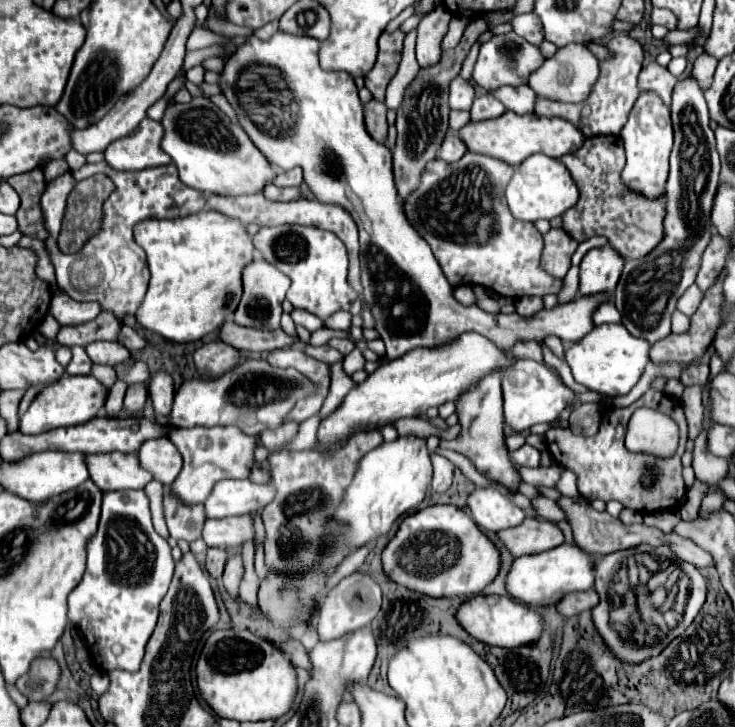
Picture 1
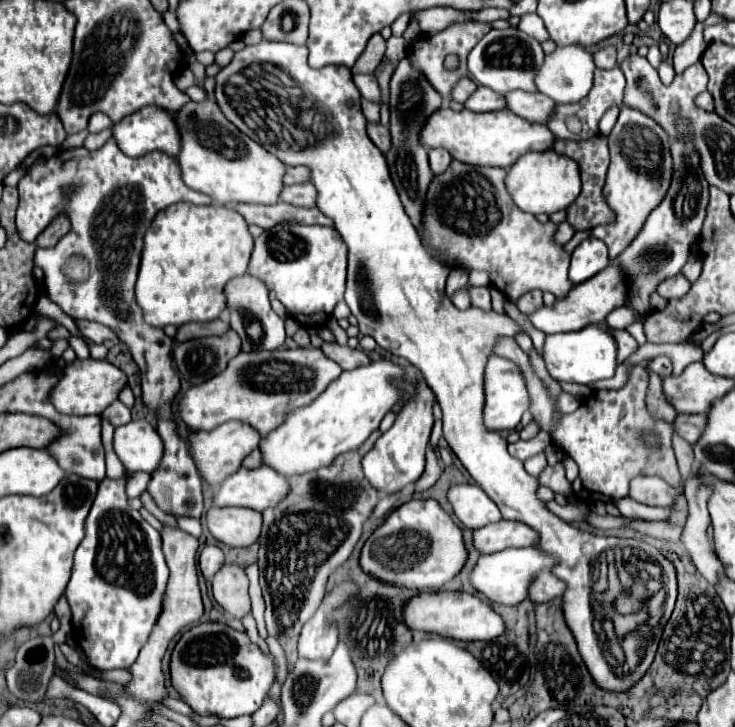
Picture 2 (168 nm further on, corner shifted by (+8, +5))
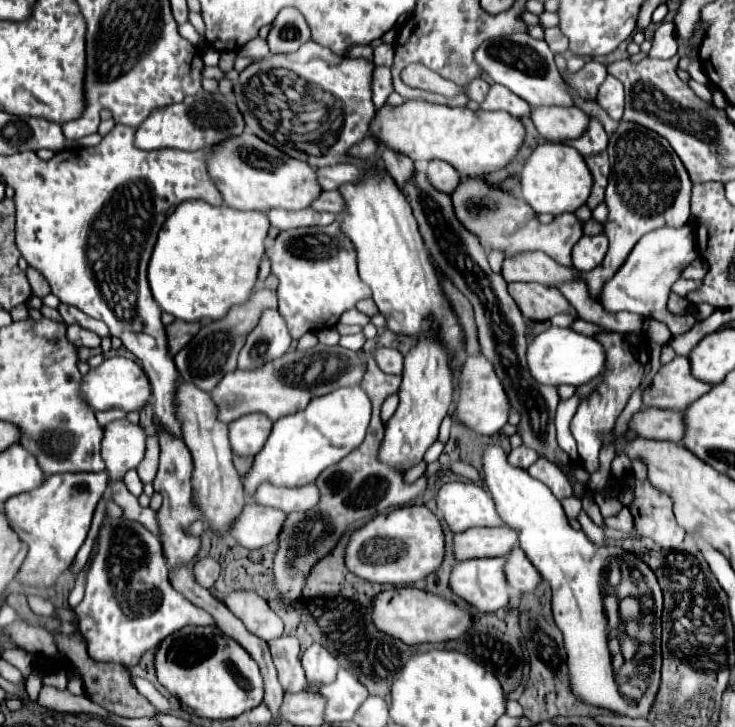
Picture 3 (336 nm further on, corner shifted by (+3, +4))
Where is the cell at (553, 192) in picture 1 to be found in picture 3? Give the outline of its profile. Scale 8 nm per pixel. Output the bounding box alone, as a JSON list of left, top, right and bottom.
[521,142,593,216]

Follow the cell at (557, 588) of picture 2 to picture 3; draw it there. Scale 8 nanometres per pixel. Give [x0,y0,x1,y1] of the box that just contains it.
[505,548,541,592]

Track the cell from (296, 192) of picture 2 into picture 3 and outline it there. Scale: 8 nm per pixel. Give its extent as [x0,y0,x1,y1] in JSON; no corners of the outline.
[311,190,345,216]

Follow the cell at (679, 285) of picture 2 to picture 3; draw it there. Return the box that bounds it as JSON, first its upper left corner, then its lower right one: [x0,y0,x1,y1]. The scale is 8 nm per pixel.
[683,258,707,280]

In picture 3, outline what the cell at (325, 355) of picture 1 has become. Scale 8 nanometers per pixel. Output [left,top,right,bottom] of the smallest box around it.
[373,348,403,374]

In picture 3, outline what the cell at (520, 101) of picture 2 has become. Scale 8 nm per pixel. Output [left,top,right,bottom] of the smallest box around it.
[531,106,589,142]

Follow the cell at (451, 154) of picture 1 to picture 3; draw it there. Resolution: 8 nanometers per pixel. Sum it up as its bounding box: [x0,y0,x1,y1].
[427,160,459,194]

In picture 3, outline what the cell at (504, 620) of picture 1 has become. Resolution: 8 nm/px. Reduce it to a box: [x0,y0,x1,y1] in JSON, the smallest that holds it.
[373,586,471,644]

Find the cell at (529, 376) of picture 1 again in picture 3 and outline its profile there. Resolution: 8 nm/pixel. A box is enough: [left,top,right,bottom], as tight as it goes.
[453,356,511,436]

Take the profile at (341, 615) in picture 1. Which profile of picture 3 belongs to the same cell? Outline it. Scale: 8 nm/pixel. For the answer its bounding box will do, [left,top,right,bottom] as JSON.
[301,644,339,684]

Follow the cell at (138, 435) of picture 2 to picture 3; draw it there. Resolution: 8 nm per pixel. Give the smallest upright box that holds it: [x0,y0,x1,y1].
[101,418,145,482]

